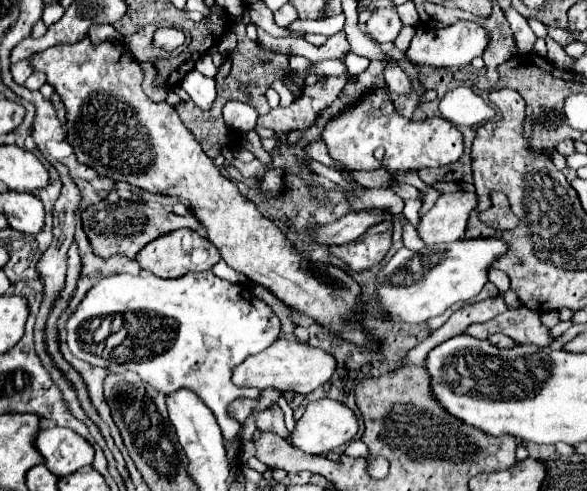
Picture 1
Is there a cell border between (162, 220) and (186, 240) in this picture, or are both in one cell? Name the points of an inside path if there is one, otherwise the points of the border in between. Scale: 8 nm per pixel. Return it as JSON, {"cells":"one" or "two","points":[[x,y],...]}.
{"cells":"two","points":[[136,257],[137,253],[145,245],[152,243],[155,239],[163,238],[173,231],[190,229],[191,231],[203,234]]}

